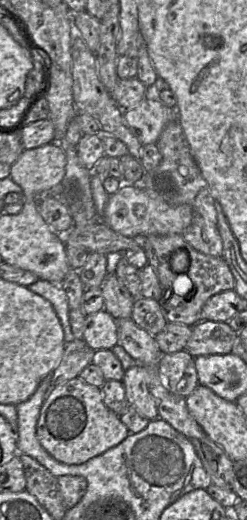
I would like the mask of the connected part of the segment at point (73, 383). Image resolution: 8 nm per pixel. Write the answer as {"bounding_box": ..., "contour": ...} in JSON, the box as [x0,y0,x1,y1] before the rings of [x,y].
{"bounding_box":[36,377,129,465],"contour":[[[79,377],[56,386],[47,395],[36,424],[36,435],[44,450],[68,465],[80,465],[101,455],[129,434],[120,418],[105,406],[101,389]]]}

